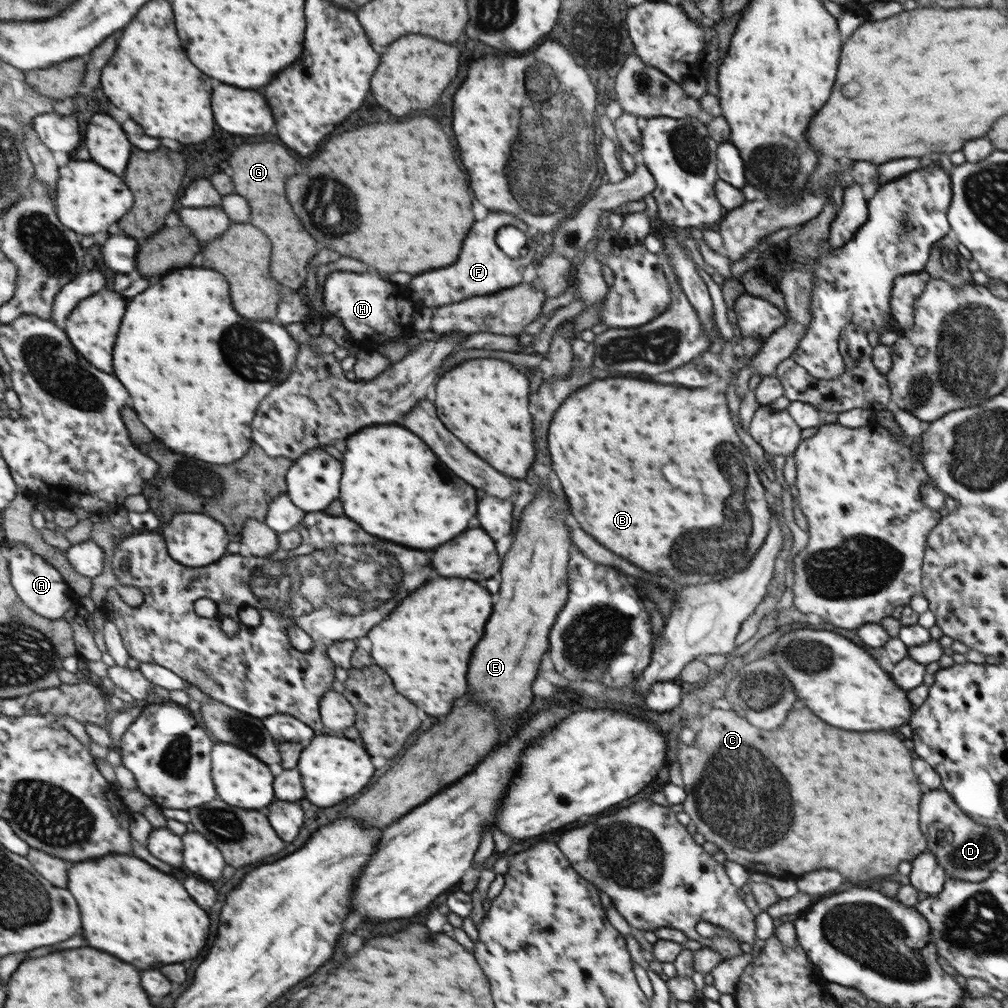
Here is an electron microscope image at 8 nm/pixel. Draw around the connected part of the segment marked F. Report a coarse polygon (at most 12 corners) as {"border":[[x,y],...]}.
{"border":[[489,212],[465,236],[461,260],[409,280],[413,300],[434,309],[521,282],[536,248],[509,260],[501,226],[525,222]]}

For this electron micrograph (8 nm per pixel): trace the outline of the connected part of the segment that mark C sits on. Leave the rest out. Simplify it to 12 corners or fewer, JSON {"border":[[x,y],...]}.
{"border":[[731,710],[678,742],[690,827],[749,873],[926,850],[889,732]]}

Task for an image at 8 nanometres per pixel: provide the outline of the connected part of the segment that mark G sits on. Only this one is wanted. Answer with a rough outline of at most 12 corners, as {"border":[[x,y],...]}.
{"border":[[245,144],[233,158],[251,223],[272,240],[272,276],[299,289],[319,242],[287,198],[289,148]]}

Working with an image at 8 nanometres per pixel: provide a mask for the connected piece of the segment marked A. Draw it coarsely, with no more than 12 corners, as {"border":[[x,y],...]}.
{"border":[[29,543],[8,548],[13,586],[29,608],[63,619],[81,601]]}

